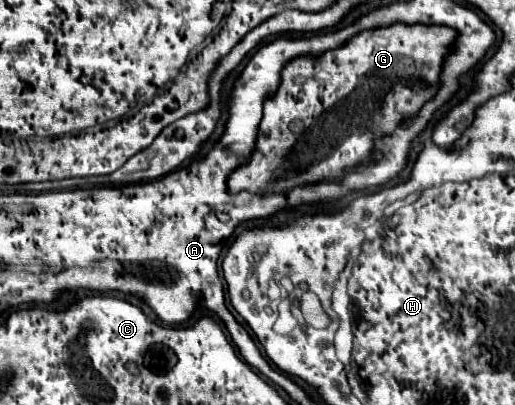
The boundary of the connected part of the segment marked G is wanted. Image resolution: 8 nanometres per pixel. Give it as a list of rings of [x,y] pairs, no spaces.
[[[395,24],[387,30],[367,30],[357,34],[347,46],[323,54],[323,58],[297,58],[297,62],[287,64],[279,90],[271,100],[265,102],[255,154],[247,166],[233,170],[229,178],[229,190],[259,192],[271,188],[273,192],[289,192],[289,188],[299,184],[343,176],[343,168],[359,164],[373,154],[373,140],[379,134],[391,134],[391,128],[395,128],[403,118],[417,114],[419,106],[435,96],[443,58],[449,54],[453,40],[455,30],[445,26]]]

